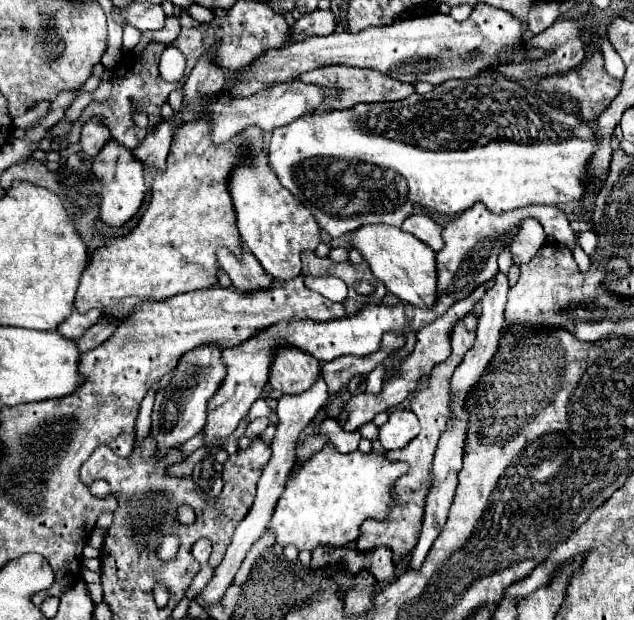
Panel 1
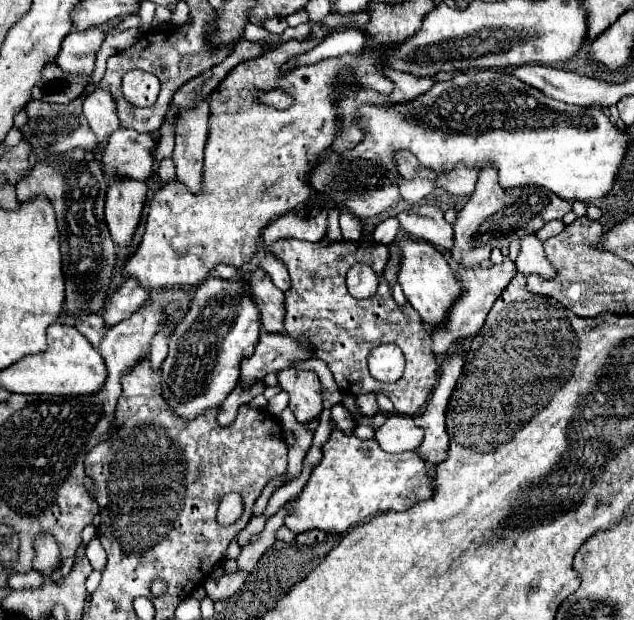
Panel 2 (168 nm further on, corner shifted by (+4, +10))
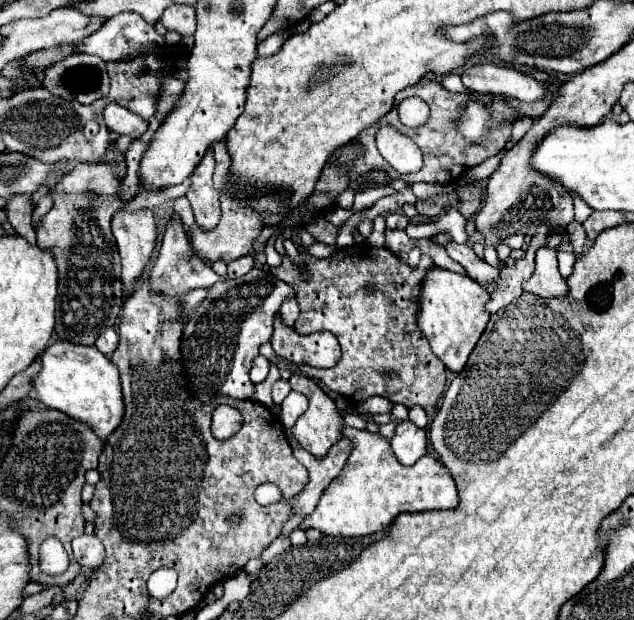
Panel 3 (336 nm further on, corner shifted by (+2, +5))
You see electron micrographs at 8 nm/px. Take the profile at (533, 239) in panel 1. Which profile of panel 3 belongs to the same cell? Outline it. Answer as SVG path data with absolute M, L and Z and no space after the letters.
M539 248L535 256L535 272L523 282L523 290L537 294L541 298L561 298L567 296L567 282L557 270L557 250Z

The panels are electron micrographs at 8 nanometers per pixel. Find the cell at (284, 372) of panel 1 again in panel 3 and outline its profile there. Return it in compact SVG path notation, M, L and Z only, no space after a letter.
M293 374L293 376L289 378L289 384L291 384L291 388L293 388L295 392L301 392L303 396L307 396L309 408L307 408L307 412L305 412L303 416L299 416L299 420L295 422L295 426L290 428L286 434L293 434L293 436L297 438L297 442L299 442L305 450L309 450L309 452L311 452L313 456L317 456L317 458L323 458L323 456L329 452L329 446L333 446L333 444L343 436L343 428L345 428L343 416L341 416L341 412L337 410L335 402L317 386L315 380L311 380L311 378L303 376L303 374Z

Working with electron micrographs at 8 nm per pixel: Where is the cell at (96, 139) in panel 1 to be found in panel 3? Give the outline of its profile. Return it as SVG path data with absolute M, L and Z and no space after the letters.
M113 102L105 108L103 114L105 114L105 124L113 134L125 134L133 140L143 136L149 126L149 122L145 122L141 116L137 116Z

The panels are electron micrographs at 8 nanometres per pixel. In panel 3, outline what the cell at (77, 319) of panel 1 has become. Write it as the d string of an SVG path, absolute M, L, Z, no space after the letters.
M107 328L107 330L97 338L95 348L97 348L103 356L111 358L111 354L113 354L115 348L117 348L117 344L119 344L119 334L117 334L113 328Z

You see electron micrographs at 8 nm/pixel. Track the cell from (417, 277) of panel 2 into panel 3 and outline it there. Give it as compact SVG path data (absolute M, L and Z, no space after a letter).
M433 268L423 280L417 318L419 330L425 334L433 354L437 354L437 358L445 364L447 370L461 372L465 368L473 346L477 344L489 322L489 312L485 310L487 302L489 292L477 282L473 282L469 276L461 276L443 268Z

